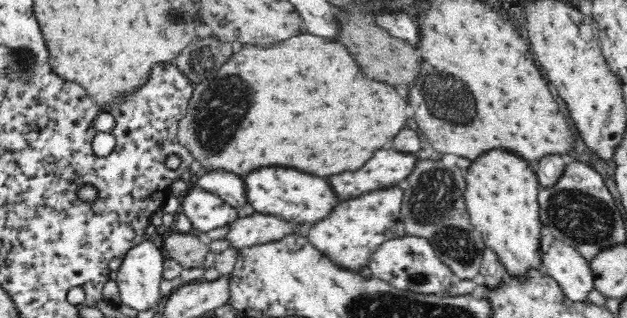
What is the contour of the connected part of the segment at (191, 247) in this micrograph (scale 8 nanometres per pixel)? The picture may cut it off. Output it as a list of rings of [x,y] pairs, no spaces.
[[[177,231],[166,238],[163,250],[167,258],[176,260],[187,270],[203,267],[205,256],[209,254],[208,240],[205,237]]]

